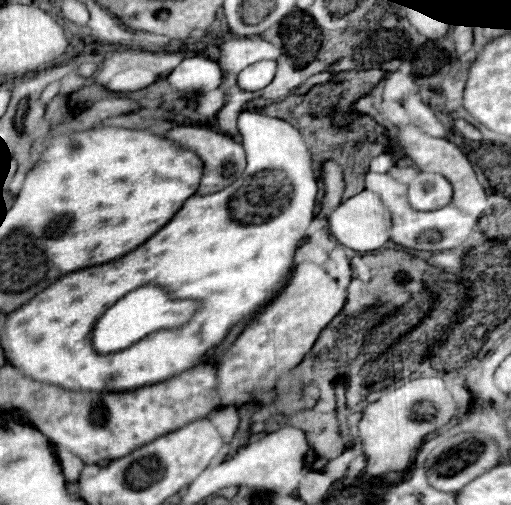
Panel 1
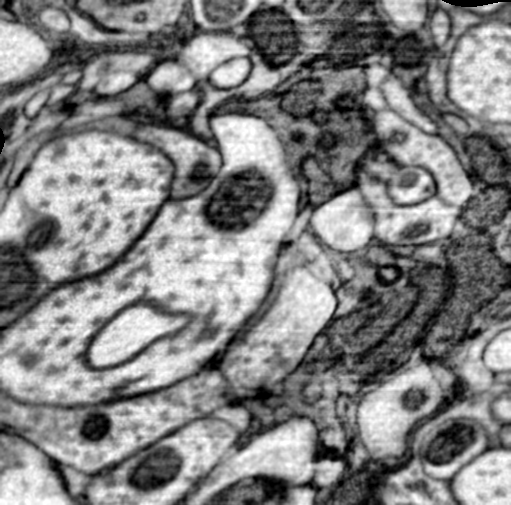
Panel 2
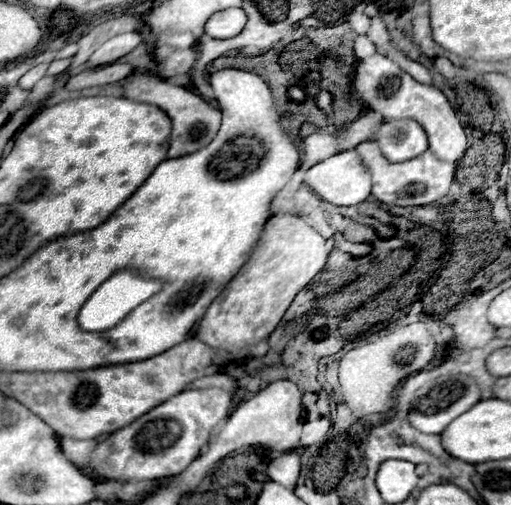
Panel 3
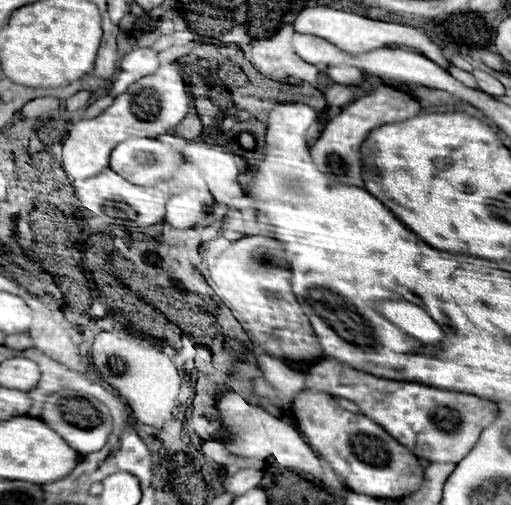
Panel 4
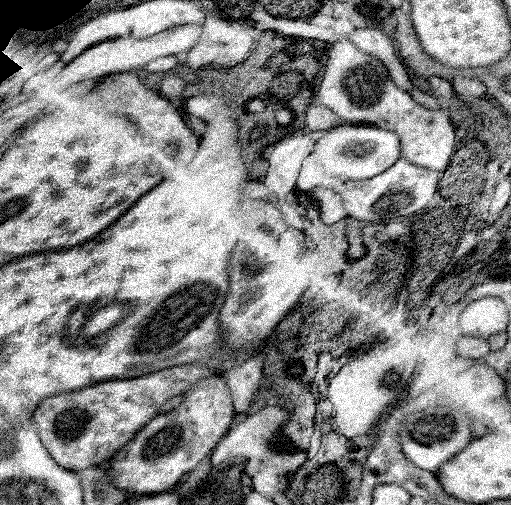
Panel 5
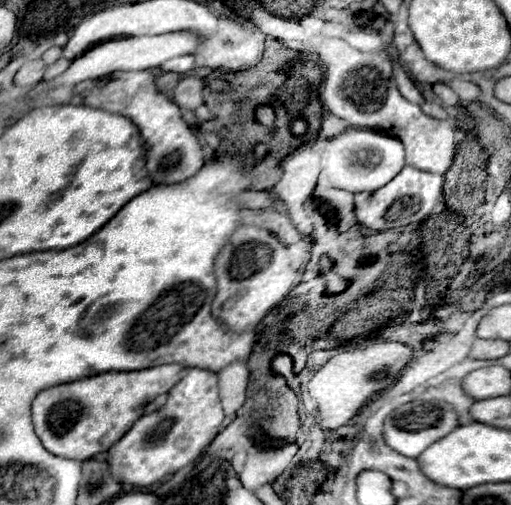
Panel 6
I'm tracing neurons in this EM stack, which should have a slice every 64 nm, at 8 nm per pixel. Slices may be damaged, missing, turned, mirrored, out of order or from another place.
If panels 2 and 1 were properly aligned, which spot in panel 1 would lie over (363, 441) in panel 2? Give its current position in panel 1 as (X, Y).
(357, 455)

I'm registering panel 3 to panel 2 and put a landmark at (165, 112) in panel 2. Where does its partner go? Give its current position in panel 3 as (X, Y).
(162, 70)

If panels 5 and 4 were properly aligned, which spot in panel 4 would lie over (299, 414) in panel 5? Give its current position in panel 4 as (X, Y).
(211, 405)

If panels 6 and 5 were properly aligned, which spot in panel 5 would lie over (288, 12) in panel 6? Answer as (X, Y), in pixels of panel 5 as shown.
(282, 7)

